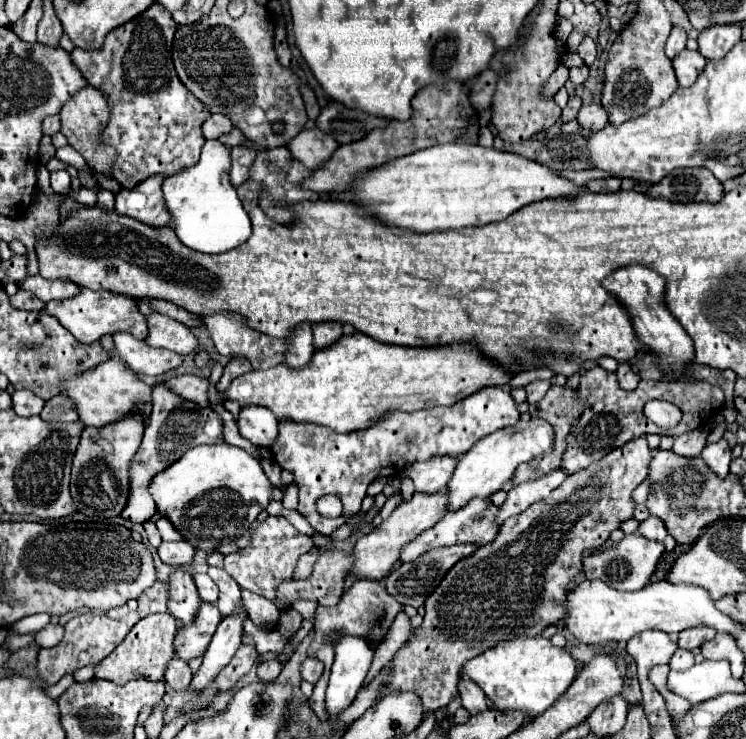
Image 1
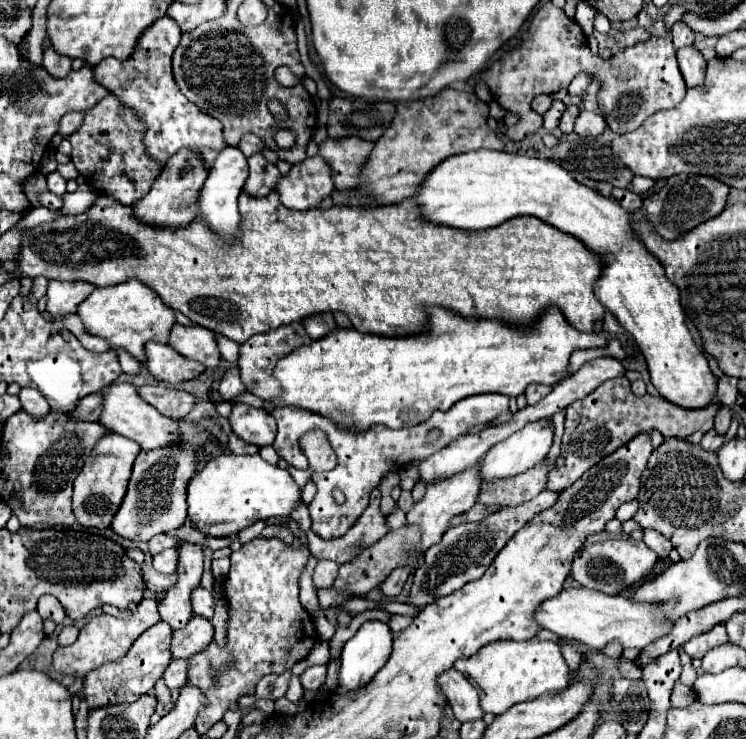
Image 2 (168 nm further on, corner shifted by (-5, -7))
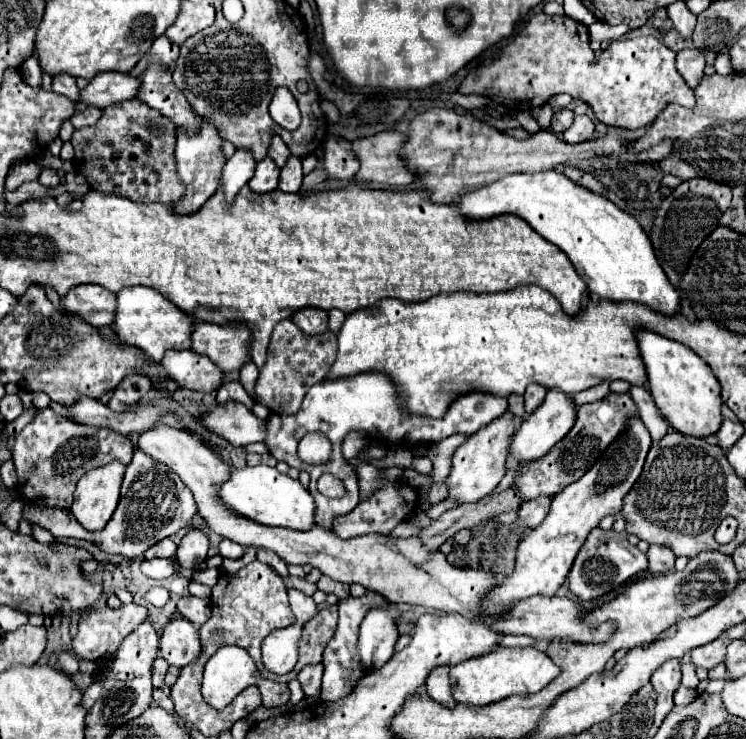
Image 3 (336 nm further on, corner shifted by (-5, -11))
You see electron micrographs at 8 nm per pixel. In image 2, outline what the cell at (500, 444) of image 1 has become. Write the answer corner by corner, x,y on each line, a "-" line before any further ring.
548,419
528,423
524,429
516,431
512,437
498,443
496,447
492,447
486,453
484,463
482,463
482,479
488,483
492,479
512,477
512,475
518,475
522,471
528,471
530,467
534,467
536,463
540,463
548,455
548,451
552,447
552,439
554,439
554,425

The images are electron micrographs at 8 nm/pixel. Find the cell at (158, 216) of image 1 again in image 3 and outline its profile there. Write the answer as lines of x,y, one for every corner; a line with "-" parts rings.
202,121
202,131
194,137
186,137
182,135
182,131
176,133
176,171
178,171
178,179
184,185
186,193
172,203
174,213
180,215
190,215
196,213
218,189
218,175
222,173
222,163
226,161
222,155
222,139
218,137
218,133
214,131
214,127
210,127
210,123

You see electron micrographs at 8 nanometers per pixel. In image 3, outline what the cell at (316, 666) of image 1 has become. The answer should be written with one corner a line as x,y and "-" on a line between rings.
318,663
318,665
306,665
306,667
298,673
298,681
300,681
302,691
304,691
306,697
320,693
322,673
324,673
324,665
322,665
322,663

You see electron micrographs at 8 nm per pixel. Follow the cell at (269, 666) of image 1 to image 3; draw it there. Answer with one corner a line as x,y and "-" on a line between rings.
260,679
260,681
258,681
258,689
260,689
260,693
262,693
262,705
264,705
264,707
286,705
288,699
290,699
290,689
288,689
288,685
284,685
284,683

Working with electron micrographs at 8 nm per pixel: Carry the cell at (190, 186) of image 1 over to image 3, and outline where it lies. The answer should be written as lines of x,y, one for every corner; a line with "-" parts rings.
236,151
222,169
220,177
220,189
224,191
226,203
232,203
236,193
250,181
250,175
254,175
256,161
248,151

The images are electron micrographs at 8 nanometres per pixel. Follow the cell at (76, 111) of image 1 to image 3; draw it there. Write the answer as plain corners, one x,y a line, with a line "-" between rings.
138,99
102,109
98,123
76,129
70,143
74,147
74,169
88,179
94,191
114,193
136,203
170,203
182,195
182,183
174,175
174,125

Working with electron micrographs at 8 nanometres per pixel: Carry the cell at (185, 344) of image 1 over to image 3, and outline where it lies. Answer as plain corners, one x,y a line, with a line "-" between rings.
198,323
190,335
190,351
206,355
222,371
240,369
248,355
250,331
246,327
220,327
214,323

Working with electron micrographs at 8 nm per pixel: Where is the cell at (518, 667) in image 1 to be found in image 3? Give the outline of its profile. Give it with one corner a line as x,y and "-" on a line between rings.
498,647
494,653
486,653
468,661
462,661
450,669
452,695
458,703
490,705
512,695
534,695
542,691
552,679
560,675
560,667
550,661
544,651
534,647

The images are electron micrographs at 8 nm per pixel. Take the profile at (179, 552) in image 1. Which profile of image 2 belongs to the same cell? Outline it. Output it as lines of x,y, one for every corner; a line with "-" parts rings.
166,549
158,555
152,557
152,565
160,573
174,573
178,565
178,551
176,549

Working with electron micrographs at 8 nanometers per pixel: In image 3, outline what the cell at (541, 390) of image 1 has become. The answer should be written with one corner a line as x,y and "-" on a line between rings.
530,385
524,393
524,407
526,407
526,413
530,415
538,405
542,405
544,397
546,397
546,389
542,389
540,385

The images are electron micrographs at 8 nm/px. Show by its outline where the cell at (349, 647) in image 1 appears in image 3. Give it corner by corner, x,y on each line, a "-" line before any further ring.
392,605
386,609
370,609
364,617
358,637
358,657
364,671
380,669
390,661
398,639
398,629
394,623
396,609

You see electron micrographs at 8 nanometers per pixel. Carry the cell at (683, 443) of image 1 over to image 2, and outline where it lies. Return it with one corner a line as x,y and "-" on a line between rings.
710,429
710,431
702,437
702,441
700,441
700,445
702,445
706,451
718,451
718,449
722,447
722,443
724,443
724,435
716,433
714,429

